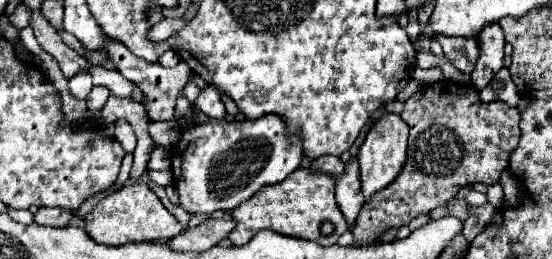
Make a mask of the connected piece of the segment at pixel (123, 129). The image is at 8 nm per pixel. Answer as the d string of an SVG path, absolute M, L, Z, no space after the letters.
M119 119L115 123L115 139L125 147L127 153L131 153L135 149L135 135L133 135L131 125L125 119Z

